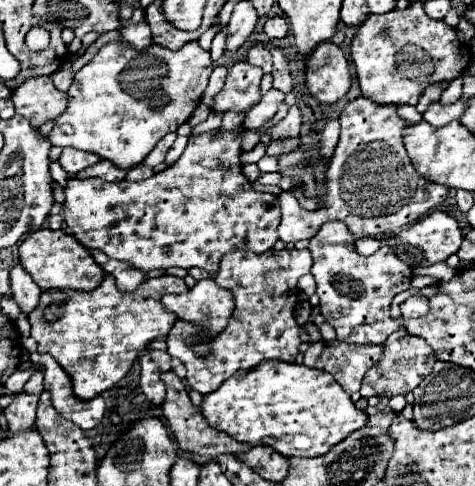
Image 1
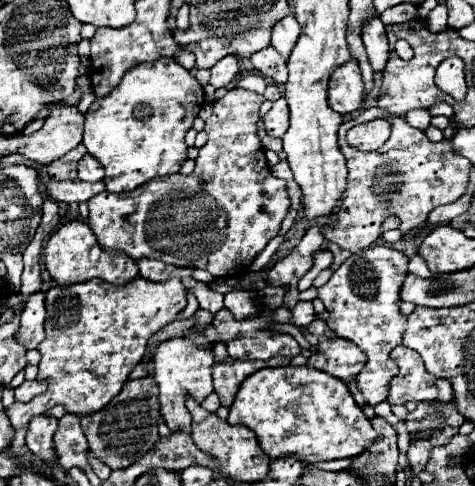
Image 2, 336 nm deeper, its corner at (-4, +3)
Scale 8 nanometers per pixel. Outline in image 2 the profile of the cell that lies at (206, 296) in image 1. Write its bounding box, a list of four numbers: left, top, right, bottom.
[155,309,213,433]

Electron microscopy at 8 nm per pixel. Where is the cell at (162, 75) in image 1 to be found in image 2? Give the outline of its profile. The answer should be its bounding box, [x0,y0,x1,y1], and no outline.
[83,59,205,193]

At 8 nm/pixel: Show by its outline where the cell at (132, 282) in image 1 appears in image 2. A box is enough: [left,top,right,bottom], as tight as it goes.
[139,261,193,281]

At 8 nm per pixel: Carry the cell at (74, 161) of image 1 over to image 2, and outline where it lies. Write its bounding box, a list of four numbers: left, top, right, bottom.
[79,155,105,181]

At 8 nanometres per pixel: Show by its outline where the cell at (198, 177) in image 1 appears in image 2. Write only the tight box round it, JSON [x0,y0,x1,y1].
[89,87,289,277]

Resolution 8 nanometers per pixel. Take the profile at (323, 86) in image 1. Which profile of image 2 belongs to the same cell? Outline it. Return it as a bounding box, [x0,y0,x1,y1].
[329,59,365,115]

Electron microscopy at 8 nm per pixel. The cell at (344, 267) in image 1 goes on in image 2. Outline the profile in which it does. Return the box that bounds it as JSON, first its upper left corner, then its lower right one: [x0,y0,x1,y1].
[319,245,409,405]

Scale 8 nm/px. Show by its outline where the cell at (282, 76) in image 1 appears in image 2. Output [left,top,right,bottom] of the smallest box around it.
[263,97,289,137]

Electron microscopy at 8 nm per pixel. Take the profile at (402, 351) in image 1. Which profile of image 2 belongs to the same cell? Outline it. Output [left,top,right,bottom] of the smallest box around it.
[387,345,453,403]

